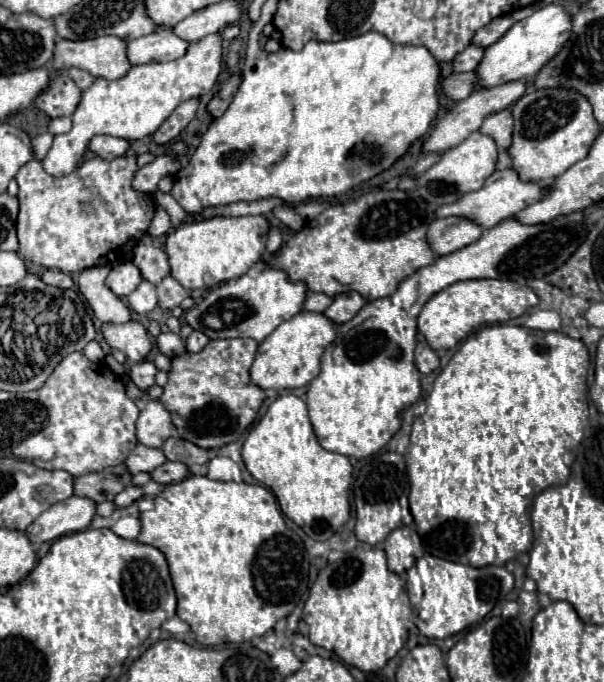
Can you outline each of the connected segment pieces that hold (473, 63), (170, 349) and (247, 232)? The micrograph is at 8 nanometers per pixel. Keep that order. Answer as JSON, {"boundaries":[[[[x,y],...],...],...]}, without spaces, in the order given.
{"boundaries":[[[[469,45],[465,51],[461,51],[455,59],[453,59],[453,71],[475,71],[477,65],[483,59],[485,49],[477,47],[477,45]]],[[[161,333],[159,337],[157,337],[157,347],[159,347],[159,351],[163,353],[163,355],[167,355],[169,359],[175,359],[175,357],[179,357],[179,355],[183,355],[185,353],[185,343],[183,343],[183,339],[177,335],[177,333]]],[[[213,217],[183,223],[167,235],[165,251],[171,259],[171,275],[187,289],[209,289],[245,275],[265,255],[269,221],[257,217]]]]}

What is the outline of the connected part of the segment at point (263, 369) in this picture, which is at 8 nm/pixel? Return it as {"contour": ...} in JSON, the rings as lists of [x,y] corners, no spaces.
{"contour":[[[299,311],[295,317],[283,321],[263,343],[251,367],[251,381],[261,389],[293,389],[303,387],[319,375],[319,361],[327,345],[335,339],[335,323],[323,313]]]}

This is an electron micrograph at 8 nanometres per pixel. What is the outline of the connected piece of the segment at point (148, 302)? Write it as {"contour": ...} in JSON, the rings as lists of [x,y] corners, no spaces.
{"contour":[[[141,281],[141,285],[127,297],[127,305],[139,315],[151,313],[155,309],[155,305],[157,305],[155,285],[149,283],[149,281]]]}

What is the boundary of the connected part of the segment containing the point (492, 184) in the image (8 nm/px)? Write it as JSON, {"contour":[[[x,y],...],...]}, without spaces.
{"contour":[[[509,167],[505,171],[495,171],[495,175],[491,175],[491,179],[487,179],[487,183],[479,191],[473,191],[471,195],[463,195],[459,203],[439,207],[437,217],[443,219],[447,215],[471,215],[471,219],[475,219],[475,223],[479,223],[483,229],[491,229],[499,221],[513,217],[525,207],[541,201],[547,195],[547,191],[549,191],[549,185],[543,185],[537,181],[523,181],[519,179],[519,173],[513,167]]]}

